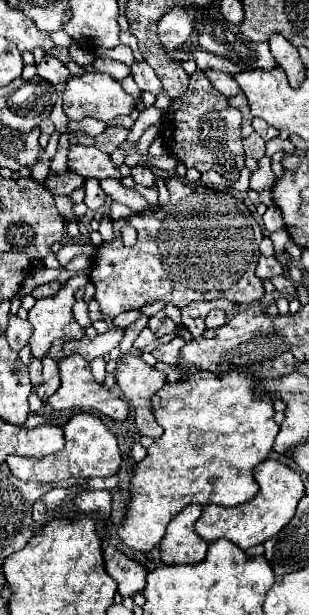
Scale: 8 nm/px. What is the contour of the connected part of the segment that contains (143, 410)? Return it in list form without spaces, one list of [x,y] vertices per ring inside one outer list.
[[[127,354],[117,364],[115,380],[125,400],[135,408],[135,424],[139,432],[151,438],[159,438],[163,428],[155,422],[149,400],[151,394],[167,382],[167,376],[161,370],[149,366],[139,354]]]

